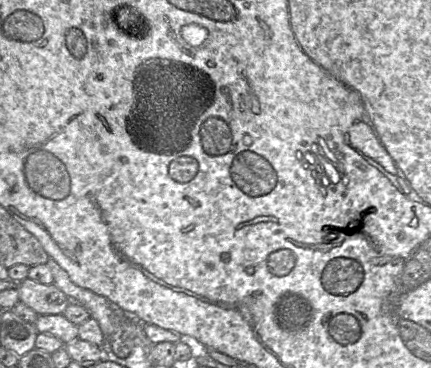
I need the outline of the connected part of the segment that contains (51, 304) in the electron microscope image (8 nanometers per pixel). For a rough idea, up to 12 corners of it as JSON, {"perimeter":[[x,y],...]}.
{"perimeter":[[26,278],[20,301],[38,315],[62,314],[70,298]]}

